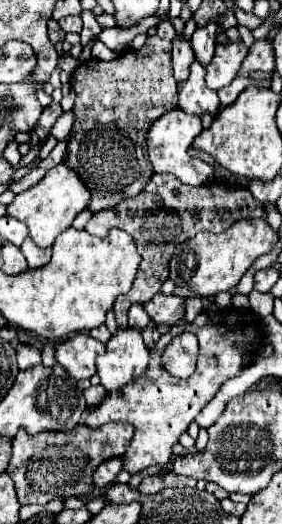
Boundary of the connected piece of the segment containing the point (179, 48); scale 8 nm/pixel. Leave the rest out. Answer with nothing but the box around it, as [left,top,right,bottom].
[171,18,193,88]

